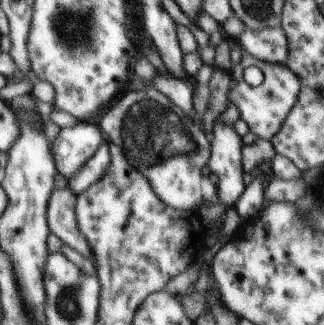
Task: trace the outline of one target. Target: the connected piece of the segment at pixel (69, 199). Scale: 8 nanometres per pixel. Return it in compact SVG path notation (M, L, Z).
M66 186L65 188L55 188L49 196L47 206L47 222L50 230L64 244L72 246L74 250L78 250L82 256L92 258L90 248L86 238L78 232L78 225L75 215L75 204L77 196L71 192Z

